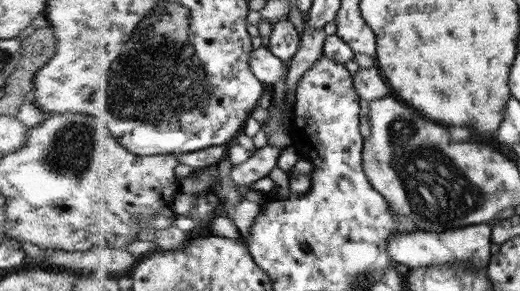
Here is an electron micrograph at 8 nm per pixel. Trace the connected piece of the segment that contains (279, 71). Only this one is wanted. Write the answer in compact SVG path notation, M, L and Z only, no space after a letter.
M261 46L254 50L251 55L251 64L256 77L268 85L281 82L286 77L286 73L290 71L286 67L286 62L276 56L269 46Z

